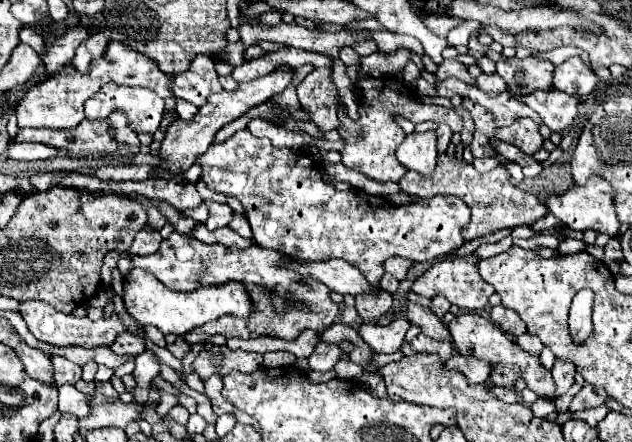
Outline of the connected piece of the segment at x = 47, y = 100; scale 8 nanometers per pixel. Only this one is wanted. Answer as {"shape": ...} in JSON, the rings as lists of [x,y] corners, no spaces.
{"shape":[[[110,42],[106,48],[106,54],[100,60],[94,60],[90,64],[88,72],[56,72],[42,84],[32,86],[24,98],[20,100],[16,114],[18,114],[18,126],[28,128],[74,128],[84,120],[84,102],[96,94],[106,82],[116,82],[120,86],[142,86],[156,92],[160,98],[172,98],[170,94],[170,76],[162,74],[158,70],[156,62],[150,62],[150,58],[144,58],[144,54],[138,54],[136,50],[130,50],[122,46],[120,42]]]}

